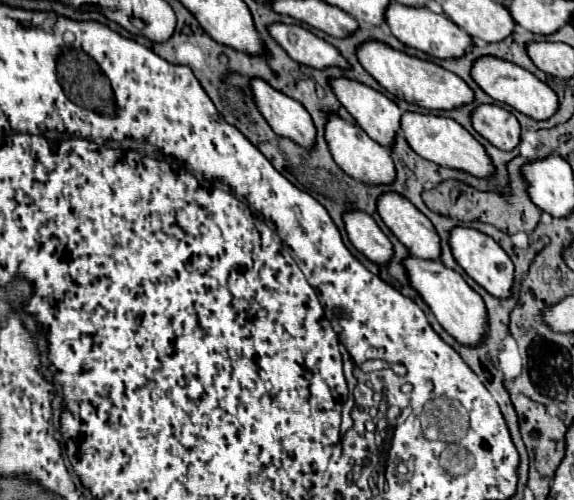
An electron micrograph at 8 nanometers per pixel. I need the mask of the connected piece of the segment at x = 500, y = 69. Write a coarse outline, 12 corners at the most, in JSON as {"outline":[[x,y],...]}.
{"outline":[[480,56],[470,74],[496,102],[550,118],[558,98],[532,72]]}

